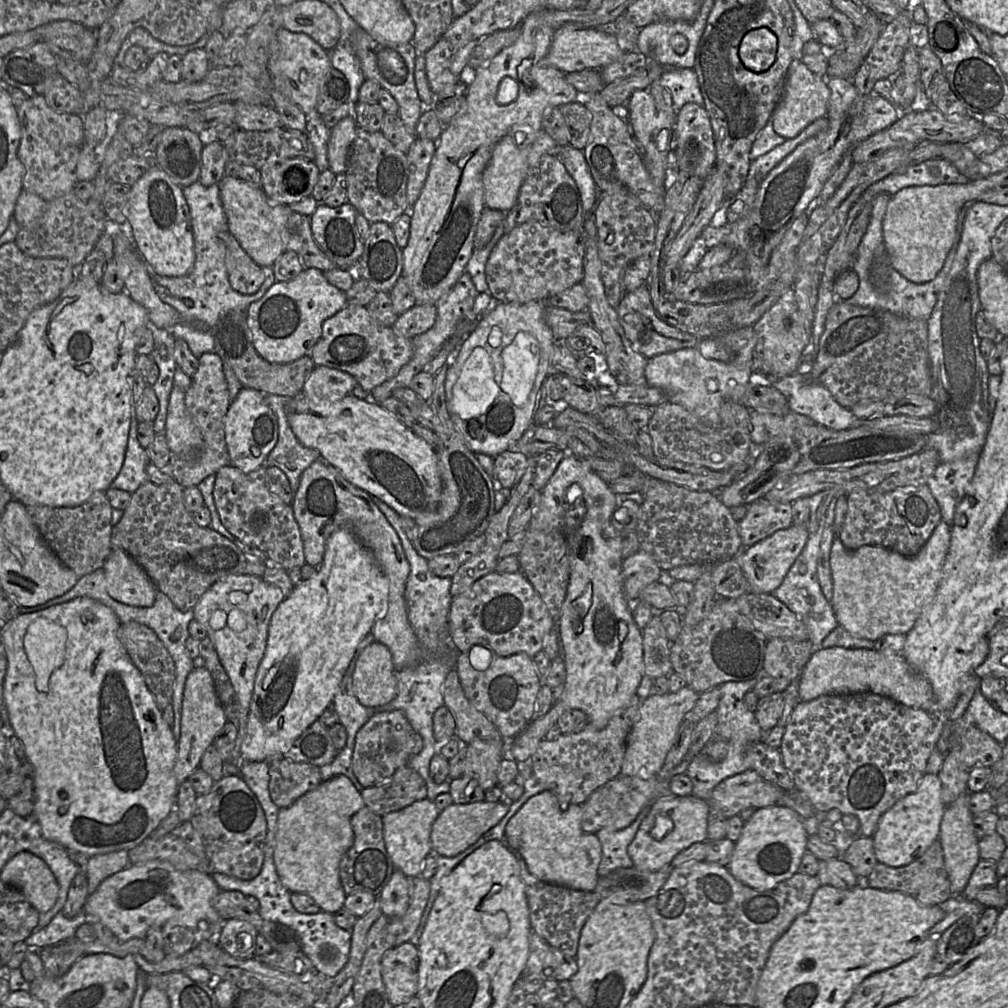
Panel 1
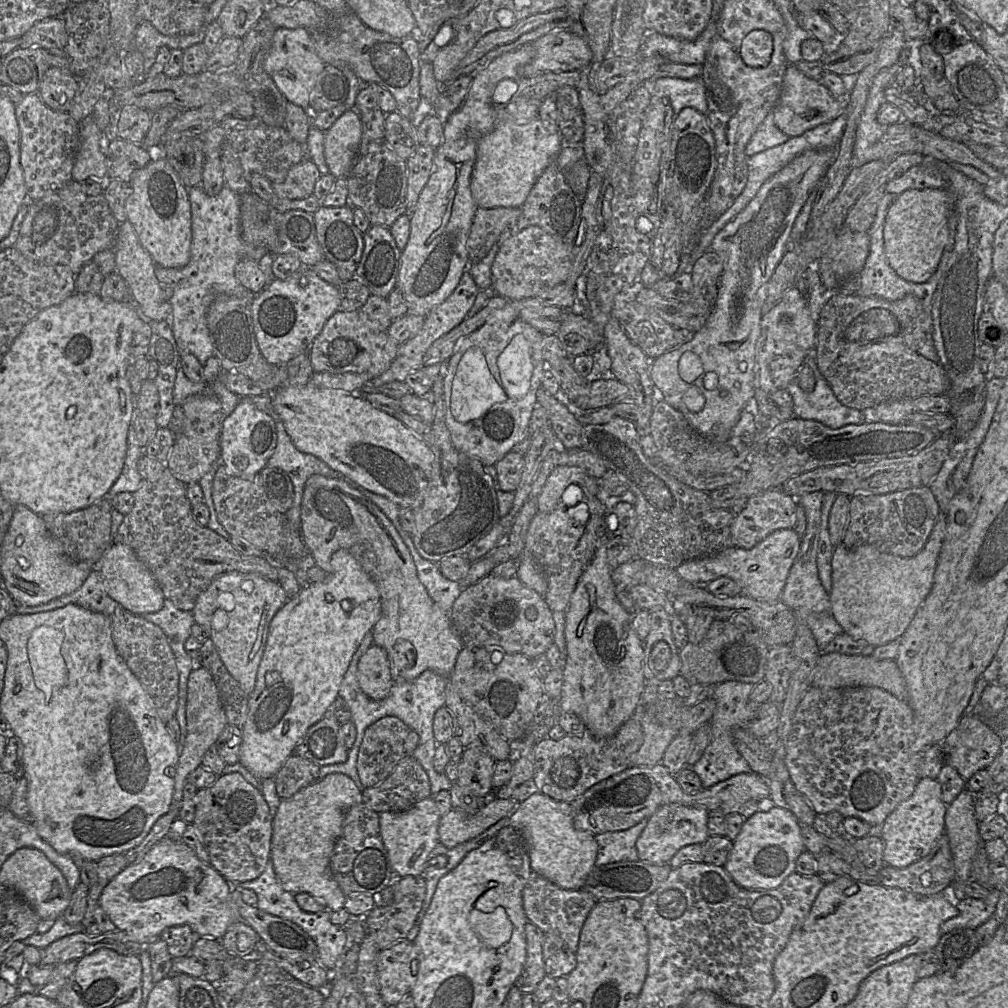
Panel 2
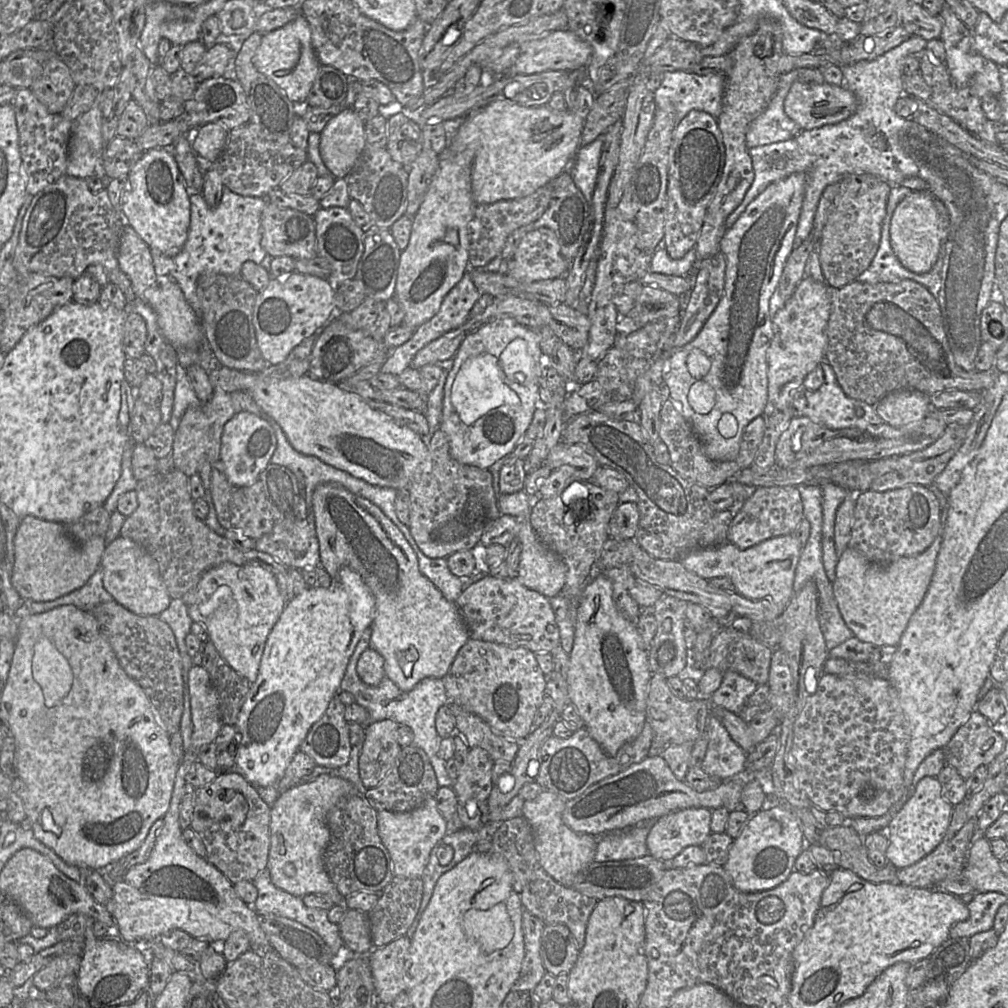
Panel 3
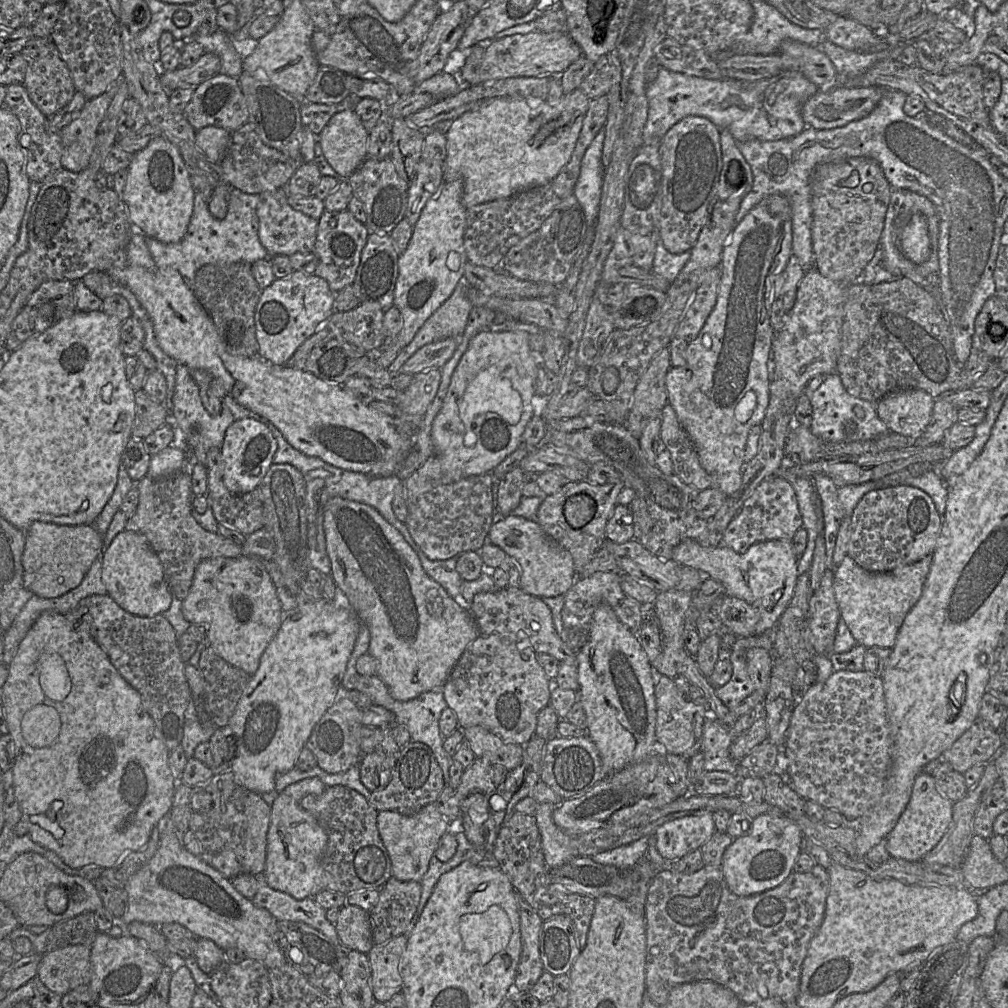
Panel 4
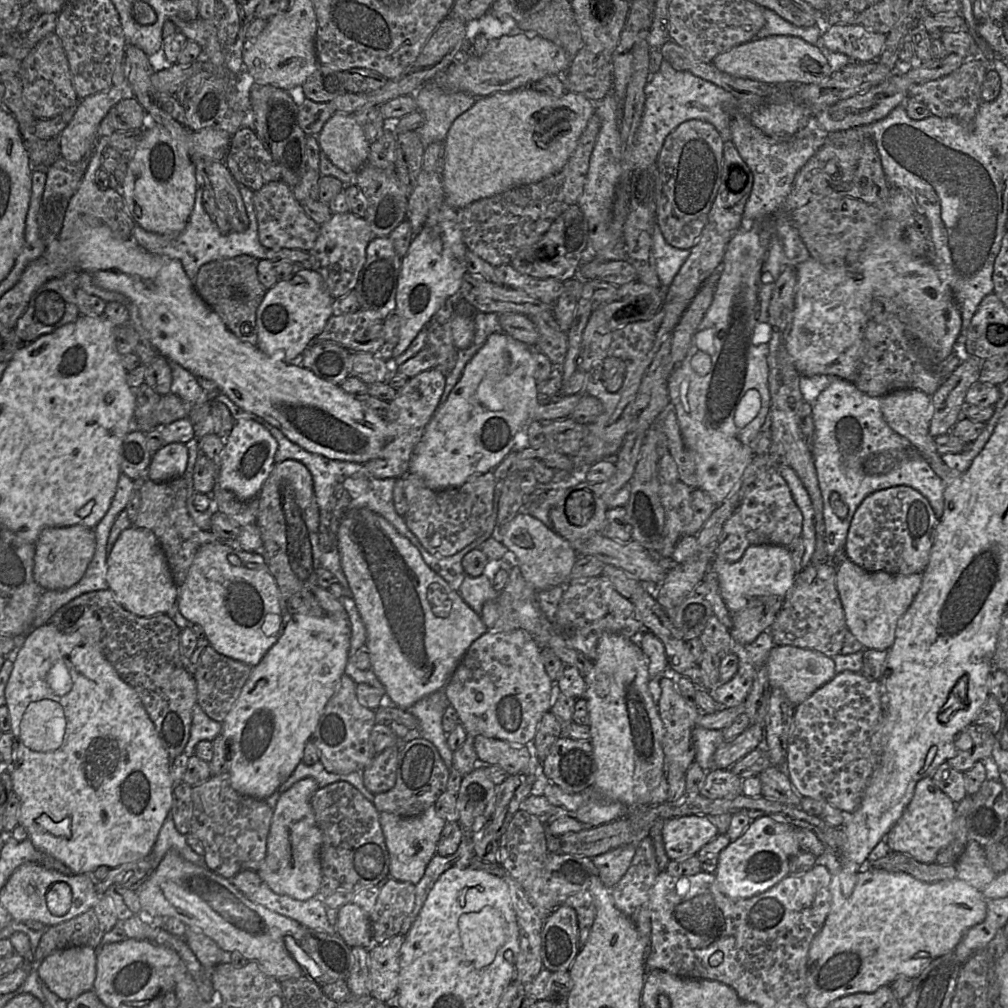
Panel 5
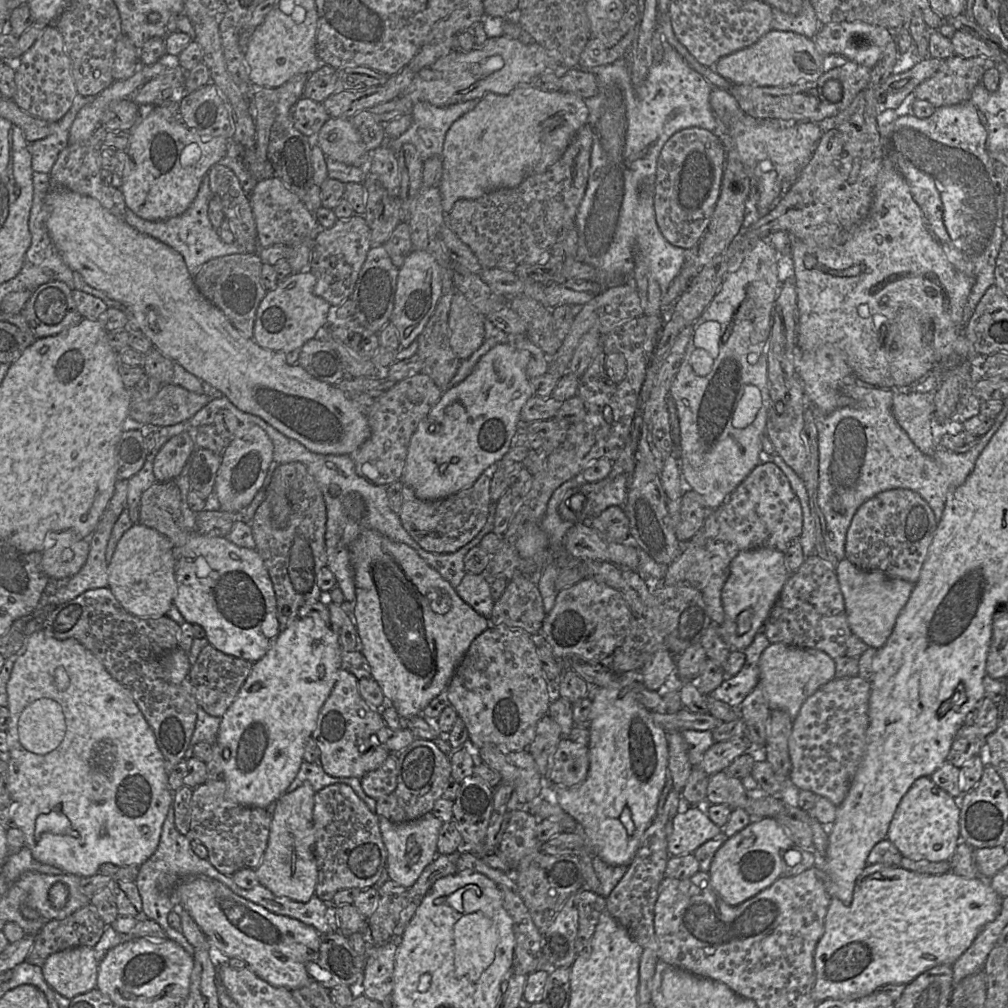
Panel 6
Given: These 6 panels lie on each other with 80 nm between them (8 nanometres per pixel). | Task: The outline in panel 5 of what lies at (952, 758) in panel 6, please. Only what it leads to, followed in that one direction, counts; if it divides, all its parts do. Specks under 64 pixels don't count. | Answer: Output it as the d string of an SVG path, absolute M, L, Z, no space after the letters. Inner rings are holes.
M973 722L956 738L956 754L947 762L956 770L966 772L978 761L989 761L995 744L995 734L986 724Z

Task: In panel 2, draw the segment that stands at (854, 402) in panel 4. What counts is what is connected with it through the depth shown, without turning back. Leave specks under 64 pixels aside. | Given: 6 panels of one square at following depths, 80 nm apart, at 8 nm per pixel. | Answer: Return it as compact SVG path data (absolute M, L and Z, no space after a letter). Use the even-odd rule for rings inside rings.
M815 353L806 355L804 365L811 368L816 384L812 391L803 390L797 377L788 384L786 391L792 396L794 416L813 419L832 429L868 422L864 410L845 406L837 399L830 384L817 369Z

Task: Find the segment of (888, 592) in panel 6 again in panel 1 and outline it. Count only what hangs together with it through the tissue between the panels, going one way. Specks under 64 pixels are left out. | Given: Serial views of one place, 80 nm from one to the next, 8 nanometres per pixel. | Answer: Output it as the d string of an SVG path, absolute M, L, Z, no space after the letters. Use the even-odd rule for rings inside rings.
M941 520L921 550L907 557L882 546L863 545L851 550L836 536L830 552L831 606L839 625L874 642L887 634L906 635L936 594L950 538L950 526Z

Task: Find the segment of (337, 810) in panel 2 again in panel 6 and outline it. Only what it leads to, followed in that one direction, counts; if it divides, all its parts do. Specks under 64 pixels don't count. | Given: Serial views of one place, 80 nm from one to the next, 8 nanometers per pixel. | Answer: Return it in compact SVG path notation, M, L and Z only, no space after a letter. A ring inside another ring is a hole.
M305 781L276 801L267 846L260 865L255 869L259 883L275 896L287 897L302 903L308 902L315 894L318 879L313 821L315 793L311 783Z

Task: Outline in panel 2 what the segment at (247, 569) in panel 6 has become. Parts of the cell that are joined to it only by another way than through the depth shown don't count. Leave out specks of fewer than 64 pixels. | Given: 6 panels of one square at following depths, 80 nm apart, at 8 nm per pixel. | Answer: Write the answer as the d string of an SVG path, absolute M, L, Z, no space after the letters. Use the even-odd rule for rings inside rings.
M230 571L213 580L200 594L192 610L196 623L205 628L230 675L242 691L250 695L256 684L258 667L265 650L272 618L287 601L281 585L254 573ZM224 610L228 616L227 626L217 631L212 626L213 614Z

